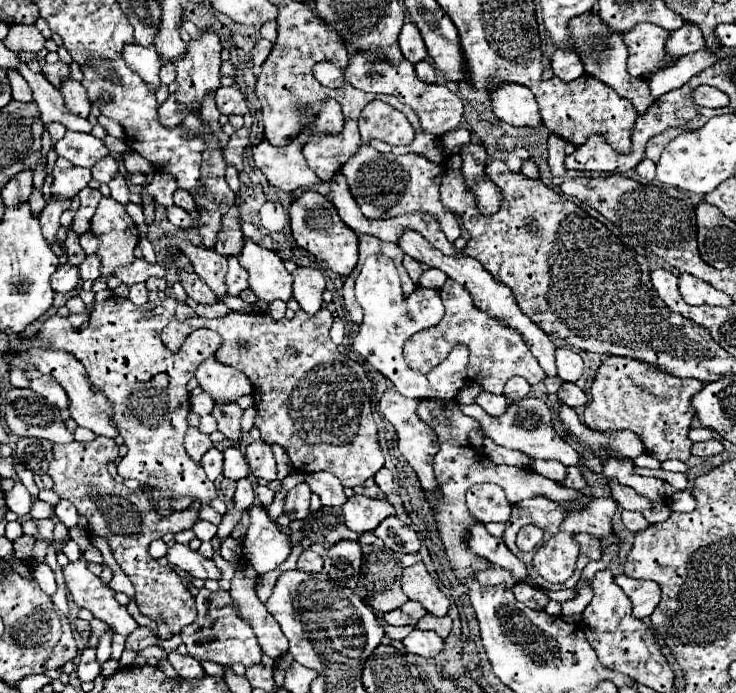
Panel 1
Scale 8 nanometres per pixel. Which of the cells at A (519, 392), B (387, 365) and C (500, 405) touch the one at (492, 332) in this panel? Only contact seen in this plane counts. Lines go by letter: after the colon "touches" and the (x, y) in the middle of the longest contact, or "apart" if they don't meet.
A: touches (512, 377)
B: touches (448, 353)
C: touches (492, 393)

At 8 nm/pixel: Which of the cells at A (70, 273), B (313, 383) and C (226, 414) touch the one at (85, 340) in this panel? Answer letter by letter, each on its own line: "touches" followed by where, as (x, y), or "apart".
A: apart
B: touches (189, 334)
C: apart

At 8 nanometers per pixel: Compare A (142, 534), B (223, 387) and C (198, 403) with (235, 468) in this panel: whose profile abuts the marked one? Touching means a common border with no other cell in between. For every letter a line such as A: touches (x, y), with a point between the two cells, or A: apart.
A: apart
B: apart
C: apart

